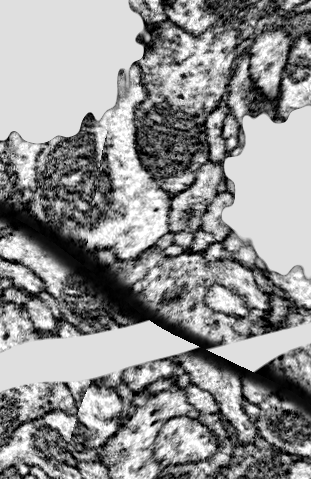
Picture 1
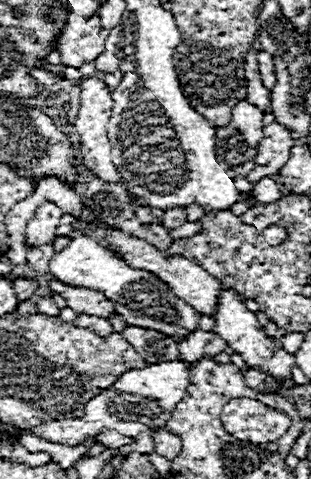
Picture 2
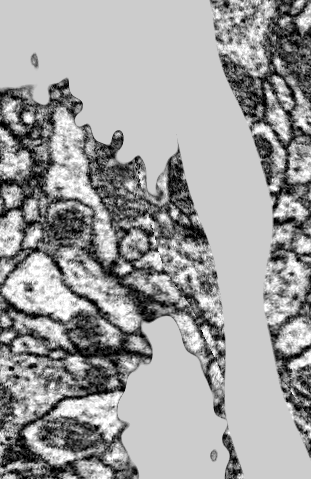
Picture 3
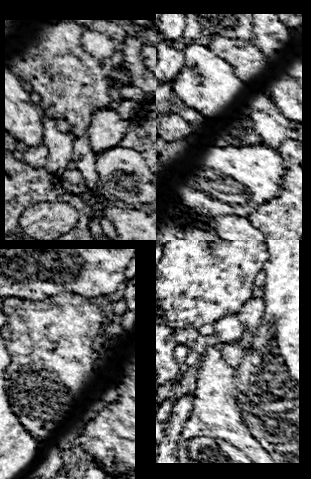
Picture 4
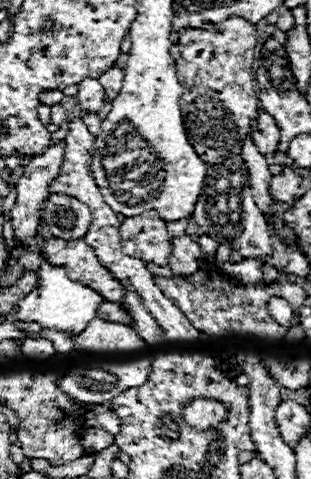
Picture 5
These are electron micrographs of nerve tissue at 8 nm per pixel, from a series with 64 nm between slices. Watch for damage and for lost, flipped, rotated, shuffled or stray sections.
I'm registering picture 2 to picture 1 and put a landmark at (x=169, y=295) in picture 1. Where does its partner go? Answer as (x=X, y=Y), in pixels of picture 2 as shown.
(x=251, y=259)

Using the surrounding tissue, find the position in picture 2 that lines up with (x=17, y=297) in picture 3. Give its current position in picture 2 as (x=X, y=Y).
(x=68, y=276)

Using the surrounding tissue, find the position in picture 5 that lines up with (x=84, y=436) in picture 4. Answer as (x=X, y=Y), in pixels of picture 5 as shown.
(x=292, y=213)

